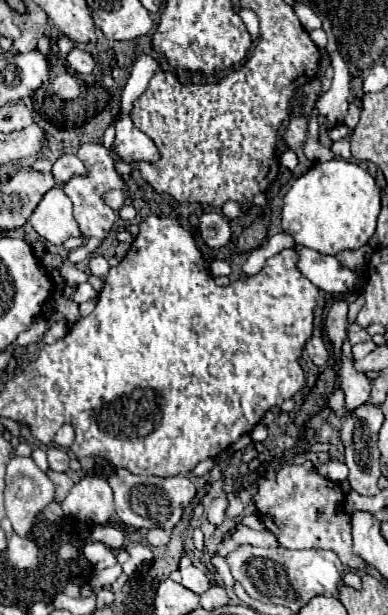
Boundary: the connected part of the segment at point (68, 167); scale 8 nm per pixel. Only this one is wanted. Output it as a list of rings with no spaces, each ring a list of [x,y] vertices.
[[[65,154],[53,164],[53,178],[61,186],[67,180],[71,180],[73,176],[87,176],[87,170],[77,156],[67,156]]]

